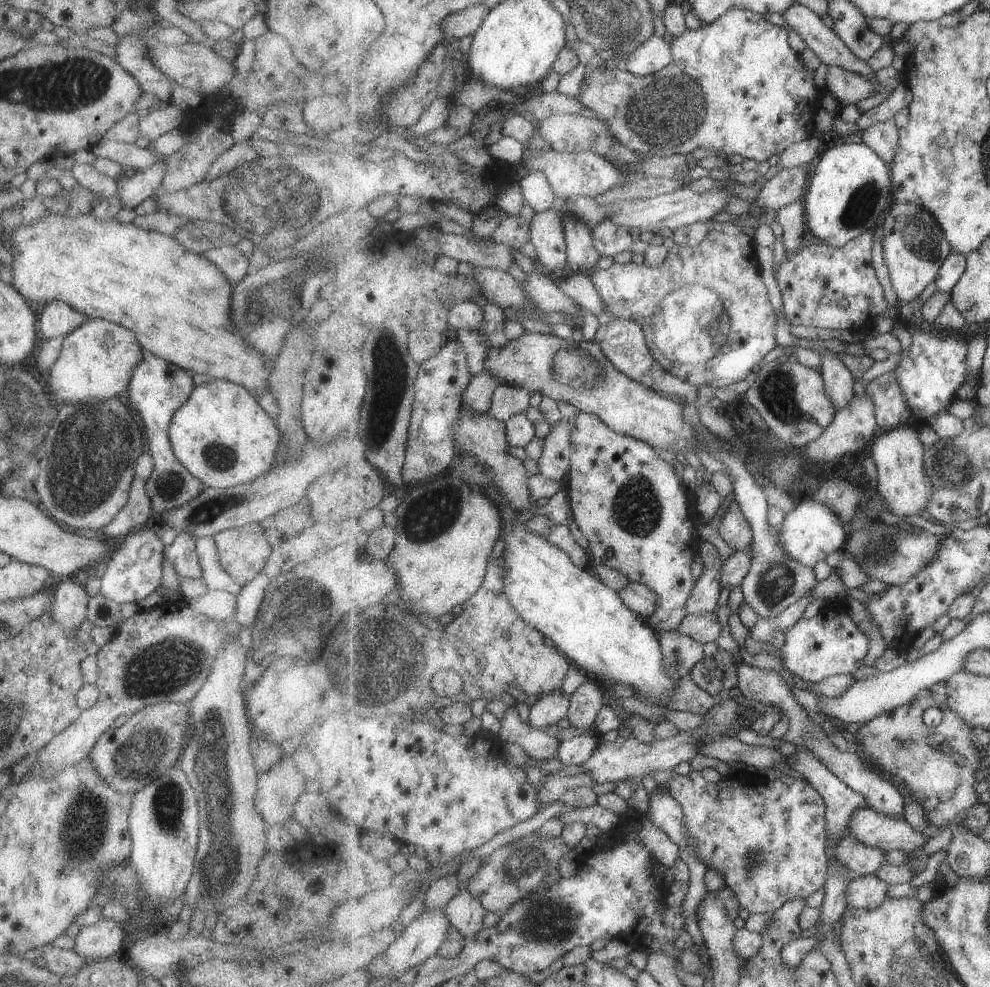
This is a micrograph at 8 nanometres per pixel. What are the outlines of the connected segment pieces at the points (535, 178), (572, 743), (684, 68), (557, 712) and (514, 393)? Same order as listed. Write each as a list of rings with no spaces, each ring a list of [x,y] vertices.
[[[532,170],[519,182],[521,192],[537,213],[558,205],[556,194],[545,172]]]
[[[589,732],[577,735],[561,742],[557,760],[565,765],[576,764],[581,766],[598,748],[601,739],[598,733]]]
[[[735,9],[727,11],[720,16],[713,24],[709,24],[709,28],[699,28],[695,30],[695,34],[691,34],[689,30],[681,36],[673,36],[672,42],[672,63],[666,66],[658,73],[642,77],[633,74],[631,71],[621,71],[618,69],[597,69],[594,68],[587,73],[583,79],[581,92],[576,96],[576,100],[583,104],[586,109],[593,110],[597,118],[606,122],[610,131],[632,151],[644,152],[645,155],[651,156],[671,156],[671,154],[681,154],[688,156],[689,153],[704,148],[707,152],[715,151],[727,158],[733,154],[739,154],[743,158],[754,159],[757,162],[769,160],[773,154],[781,155],[785,150],[790,149],[794,144],[801,143],[802,140],[808,139],[815,132],[815,124],[813,118],[817,114],[817,110],[821,108],[821,100],[819,100],[819,89],[815,86],[816,72],[809,70],[801,60],[799,54],[791,48],[789,44],[789,32],[786,27],[771,24],[762,14],[753,12],[749,9]]]
[[[563,689],[543,695],[532,705],[527,723],[535,730],[546,730],[549,725],[567,717],[569,707],[570,698]]]
[[[500,384],[491,399],[488,415],[507,422],[515,413],[525,412],[529,408],[531,393],[524,388]]]

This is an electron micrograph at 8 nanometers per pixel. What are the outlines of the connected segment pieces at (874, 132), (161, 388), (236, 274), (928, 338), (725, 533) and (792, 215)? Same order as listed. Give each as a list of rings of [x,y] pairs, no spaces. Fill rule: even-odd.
[[[891,121],[874,124],[865,130],[863,141],[872,146],[890,164],[894,162],[900,141],[900,129]]]
[[[144,351],[141,360],[131,369],[126,386],[127,402],[141,418],[143,436],[147,440],[147,450],[153,461],[153,470],[144,480],[144,487],[150,500],[150,509],[157,514],[177,509],[204,489],[204,486],[175,458],[167,436],[170,418],[194,387],[190,375],[175,364]]]
[[[231,245],[209,249],[203,255],[219,268],[232,287],[251,270],[247,257]]]
[[[915,327],[911,339],[911,346],[901,352],[900,363],[895,369],[896,377],[911,412],[921,420],[931,422],[953,404],[958,390],[966,383],[970,371],[968,343],[950,333],[940,334],[935,328]]]
[[[734,500],[720,520],[719,533],[734,552],[751,549],[754,532],[751,523],[745,518],[742,506]]]
[[[796,200],[789,206],[783,207],[778,211],[777,219],[783,228],[782,242],[785,246],[785,252],[798,253],[803,250],[803,236],[807,231],[806,208],[803,202]]]

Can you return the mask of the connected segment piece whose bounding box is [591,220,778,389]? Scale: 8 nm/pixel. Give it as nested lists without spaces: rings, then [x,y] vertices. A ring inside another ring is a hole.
[[[713,220],[709,222],[709,227],[710,231],[701,244],[694,247],[681,247],[680,245],[674,244],[669,248],[669,254],[666,260],[658,266],[649,266],[647,263],[636,264],[632,261],[630,263],[614,262],[607,269],[597,269],[593,271],[591,278],[596,289],[602,294],[604,308],[612,315],[612,318],[629,319],[642,324],[646,338],[649,341],[650,349],[653,351],[656,359],[665,362],[667,366],[672,369],[674,374],[682,378],[683,381],[690,382],[696,387],[708,384],[718,389],[745,380],[751,370],[753,370],[757,364],[761,364],[761,360],[775,348],[777,345],[776,330],[778,328],[778,317],[767,292],[745,292],[745,294],[739,292],[739,290],[769,290],[767,284],[765,284],[765,280],[763,280],[761,266],[759,265],[759,260],[757,260],[757,254],[755,254],[757,244],[754,237],[749,236],[749,234],[743,230],[743,227],[735,222],[722,223]]]

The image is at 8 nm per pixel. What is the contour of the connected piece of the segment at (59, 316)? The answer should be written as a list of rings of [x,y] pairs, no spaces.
[[[49,301],[37,322],[37,332],[42,338],[64,337],[85,322],[82,312],[61,301]]]

